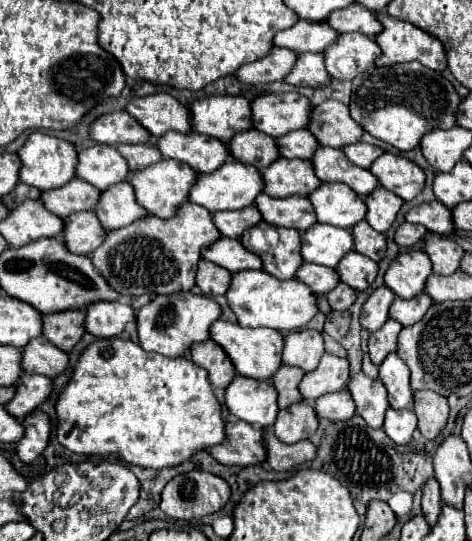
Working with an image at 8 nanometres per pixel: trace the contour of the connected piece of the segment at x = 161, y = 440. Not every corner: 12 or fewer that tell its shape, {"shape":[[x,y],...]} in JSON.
{"shape":[[122,338],[60,392],[70,452],[176,468],[226,440],[208,372]]}

